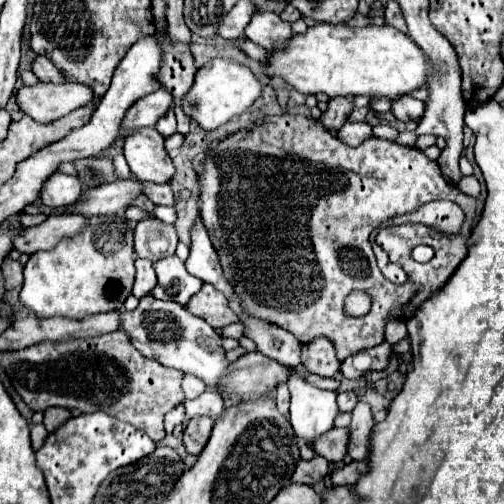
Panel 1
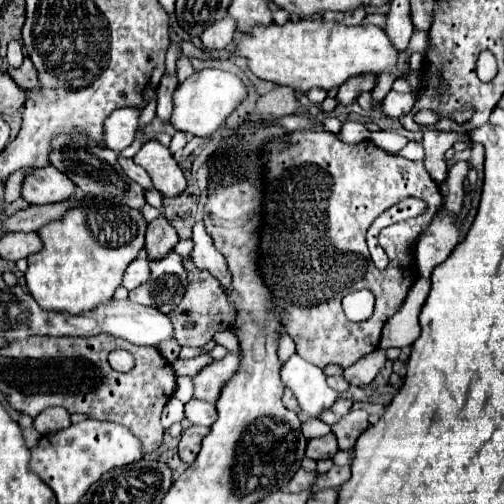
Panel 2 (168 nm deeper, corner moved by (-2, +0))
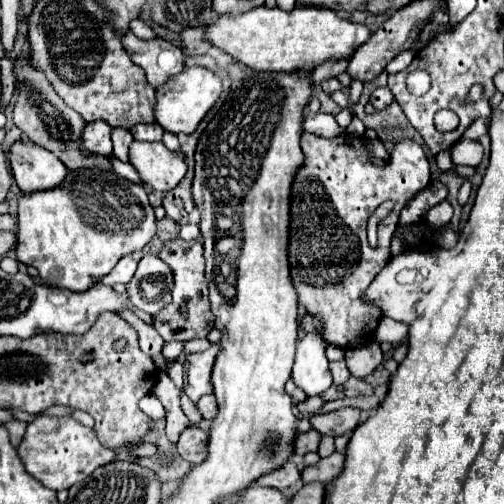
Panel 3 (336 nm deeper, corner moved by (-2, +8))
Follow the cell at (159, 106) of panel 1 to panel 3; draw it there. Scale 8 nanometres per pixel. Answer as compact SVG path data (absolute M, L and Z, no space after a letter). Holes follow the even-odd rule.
M97 120L85 126L85 152L93 154L111 154L111 130L105 120Z

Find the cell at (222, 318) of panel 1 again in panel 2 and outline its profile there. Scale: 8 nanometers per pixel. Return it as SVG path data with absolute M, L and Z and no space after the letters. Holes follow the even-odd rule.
M191 256L183 258L185 270L187 270L187 290L185 296L181 300L181 304L177 304L177 308L171 314L173 320L173 338L181 344L181 346L205 346L207 342L213 340L213 334L219 330L227 330L233 326L233 306L227 302L227 296L221 288L221 284L217 284L217 280L213 280L213 276L209 276L209 272L199 270Z

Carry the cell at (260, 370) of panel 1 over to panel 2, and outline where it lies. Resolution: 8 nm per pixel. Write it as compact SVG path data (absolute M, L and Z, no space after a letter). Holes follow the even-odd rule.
M229 352L225 358L205 366L197 376L193 376L193 386L195 386L193 398L215 402L219 398L223 384L237 372L239 362L241 362L241 356Z

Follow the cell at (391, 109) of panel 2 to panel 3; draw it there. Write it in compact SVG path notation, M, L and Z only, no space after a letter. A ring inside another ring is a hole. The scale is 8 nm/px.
M381 86L381 88L377 88L377 90L371 94L371 104L373 104L377 110L387 108L391 102L393 102L393 94L391 94L391 90L389 90L387 86Z

